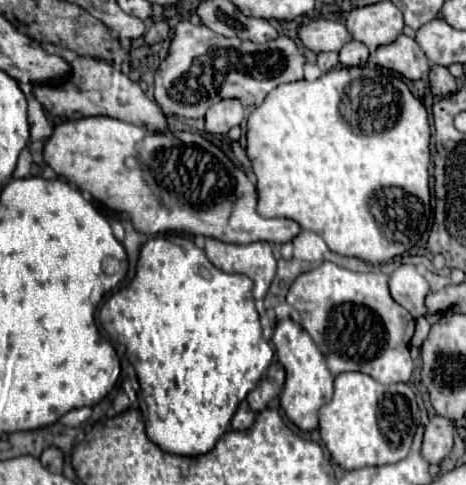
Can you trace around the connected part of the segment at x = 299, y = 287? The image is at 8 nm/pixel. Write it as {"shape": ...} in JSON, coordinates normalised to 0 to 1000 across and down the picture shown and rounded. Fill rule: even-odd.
{"shape":[[[695,538],[687,551],[648,563],[622,592],[618,629],[627,633],[622,654],[639,662],[674,699],[691,732],[700,736],[704,761],[712,773],[738,765],[773,765],[807,781],[811,790],[837,794],[858,786],[880,786],[888,765],[888,744],[880,736],[880,699],[888,691],[888,654],[854,629],[833,600],[833,567],[824,563],[764,563],[751,555],[734,555],[717,542]]]}

